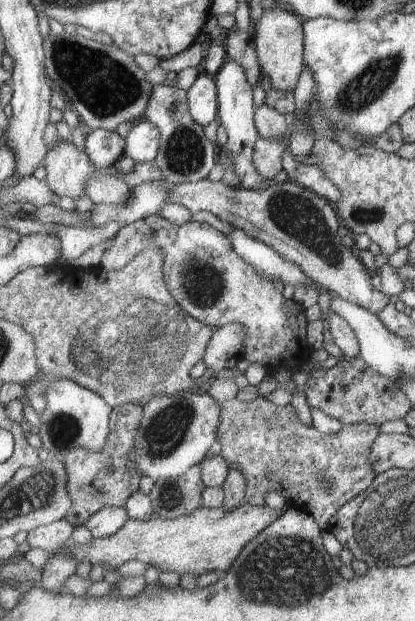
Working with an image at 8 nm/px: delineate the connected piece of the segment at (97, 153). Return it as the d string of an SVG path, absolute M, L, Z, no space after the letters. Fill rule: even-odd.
M98 129L87 136L86 154L98 168L114 166L125 154L127 137L119 132Z

